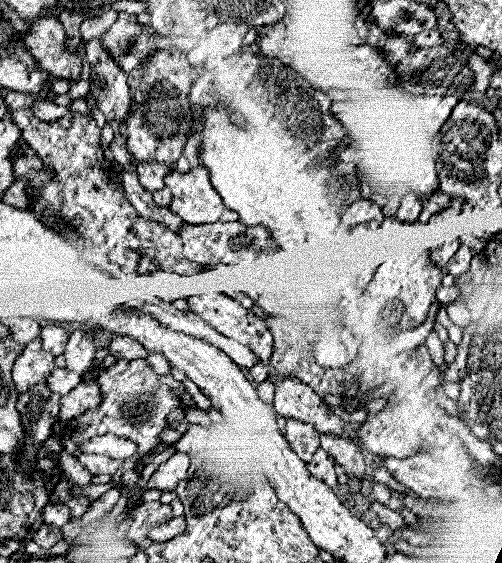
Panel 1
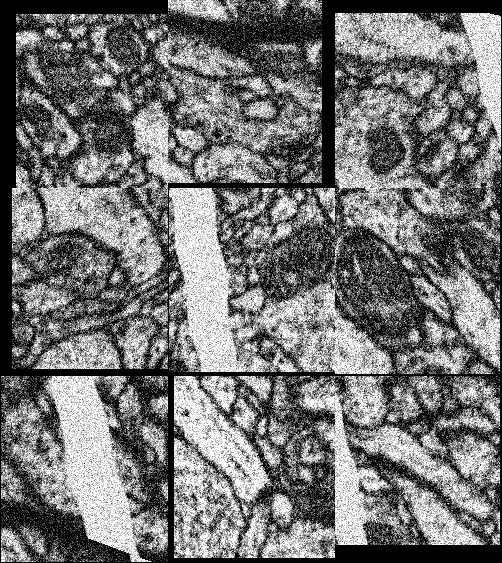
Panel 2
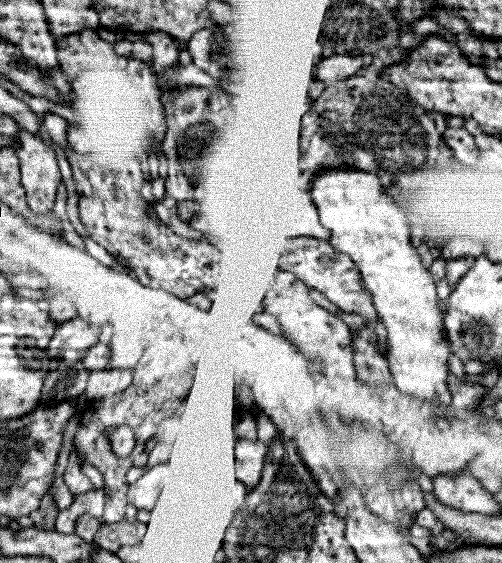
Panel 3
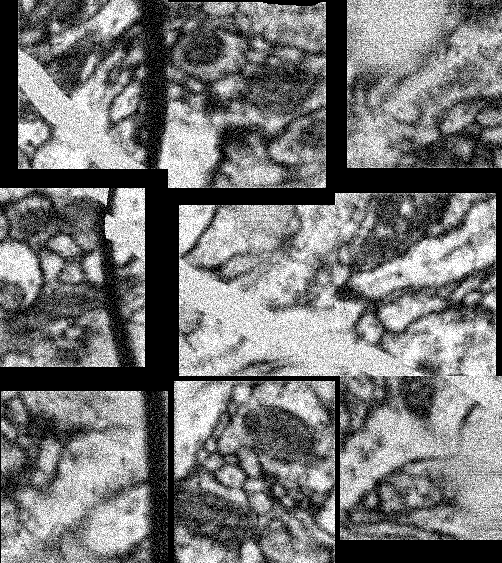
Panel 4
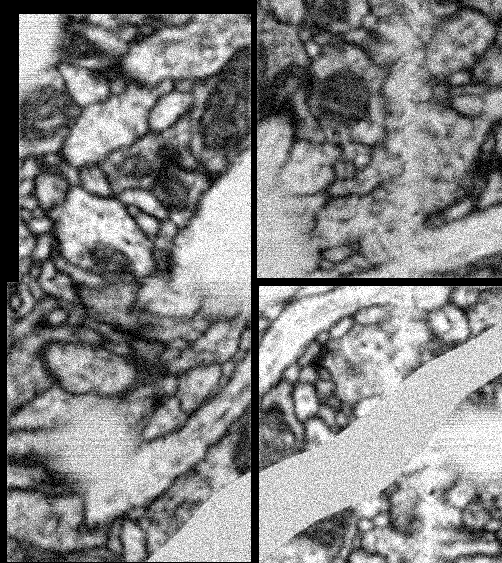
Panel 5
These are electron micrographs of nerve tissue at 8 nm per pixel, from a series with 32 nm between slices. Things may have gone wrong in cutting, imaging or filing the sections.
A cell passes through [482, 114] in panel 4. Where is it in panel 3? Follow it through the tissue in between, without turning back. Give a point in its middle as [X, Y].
[4, 125]

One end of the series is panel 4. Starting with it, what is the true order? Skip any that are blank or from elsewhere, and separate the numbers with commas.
4, 2, 1, 5, 3

